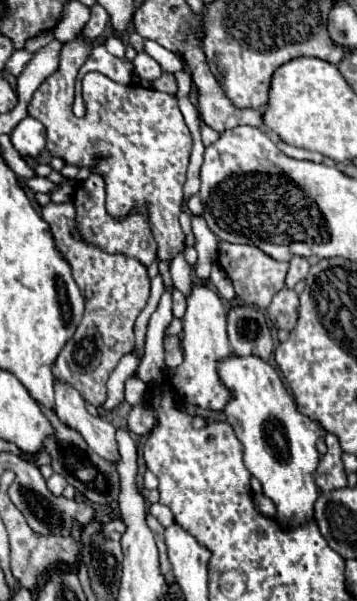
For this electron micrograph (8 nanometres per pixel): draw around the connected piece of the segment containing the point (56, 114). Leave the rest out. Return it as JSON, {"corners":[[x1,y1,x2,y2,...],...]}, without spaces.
{"corners":[[77,35,73,41,63,45,59,71,39,87,33,101,29,103,29,115,45,125,45,149,53,157,57,155,65,165,75,165,79,169,91,167,93,173,103,175,107,191,107,213,113,219,123,219,131,213,147,215,151,235,157,243,159,275,163,277,165,293,161,295,159,307,149,319,145,357,137,369,137,377,145,385,155,387,169,375,163,351,165,329,173,319,173,281,169,275,169,265,185,249,185,236,179,225,179,215,193,139,183,121,177,99,173,95,151,91,139,85,117,85,117,95,85,95,87,115,77,119,71,111,75,97,75,79,91,49,93,43,87,43,83,35]]}

